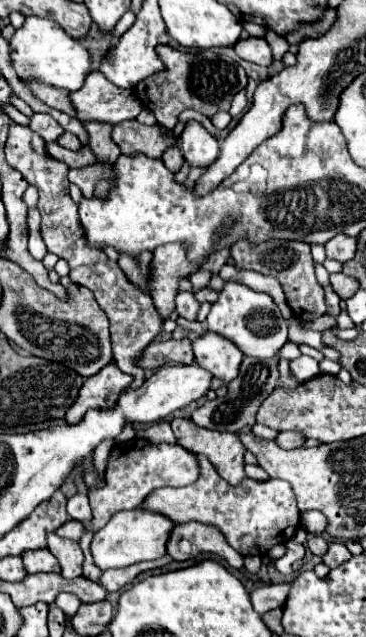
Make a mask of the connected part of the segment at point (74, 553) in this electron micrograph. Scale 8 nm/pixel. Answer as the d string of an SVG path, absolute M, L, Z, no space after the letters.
M49 533L47 537L47 547L49 551L57 557L61 565L61 575L67 579L79 577L81 575L81 565L83 565L83 551L77 541L71 539L61 539L55 533Z

